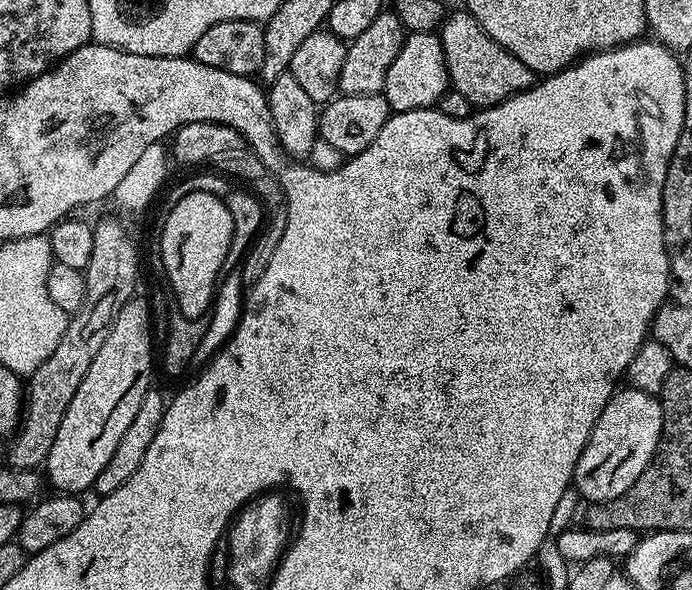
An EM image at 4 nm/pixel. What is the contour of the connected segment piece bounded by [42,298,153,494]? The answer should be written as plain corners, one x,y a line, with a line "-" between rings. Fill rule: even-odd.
140,299
128,300
118,310
118,318
114,318
106,342
102,342
102,350
98,350
90,370
86,370
86,378
82,378
82,386
78,386
70,406
66,406
66,418
62,418
54,446
50,446
50,454
42,465
47,483
51,487
53,484
57,493
84,494
95,485
153,383
152,312
147,302

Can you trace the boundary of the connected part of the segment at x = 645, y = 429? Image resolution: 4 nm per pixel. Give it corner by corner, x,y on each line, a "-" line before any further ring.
631,386
613,392
598,422
594,422
594,430
590,430
590,438
574,466
574,488
585,496
585,501
593,504
601,504
610,498
618,498
618,494
626,494
626,490
638,482
638,474
642,474
642,470
646,470
654,458
663,425
664,411
653,393

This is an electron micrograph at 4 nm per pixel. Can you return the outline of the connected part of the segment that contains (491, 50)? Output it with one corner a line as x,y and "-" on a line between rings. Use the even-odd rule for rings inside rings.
459,10
445,15
444,23
438,29
442,44
442,54
446,58
449,85
458,94
463,94
477,109
489,108
491,104
502,102
519,92
525,92
537,83
537,73
526,66
526,62
518,62
514,54
510,54
467,10

